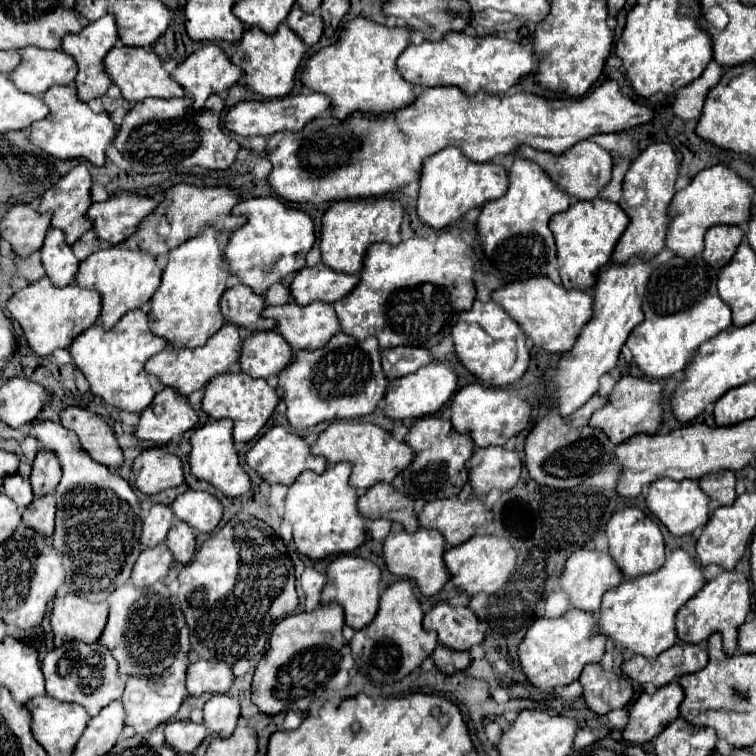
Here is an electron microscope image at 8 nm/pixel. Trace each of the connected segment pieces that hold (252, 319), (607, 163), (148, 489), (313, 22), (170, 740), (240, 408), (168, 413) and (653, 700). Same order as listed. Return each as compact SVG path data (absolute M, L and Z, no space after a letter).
M241 283L227 289L221 297L221 315L225 315L227 323L237 327L245 327L247 331L269 331L275 329L273 319L263 319L261 311L265 309L265 301L261 295L255 295L249 287Z
M587 139L581 143L575 143L575 147L569 147L569 151L565 151L561 155L537 151L533 147L519 147L515 151L515 157L533 159L541 169L545 169L545 173L553 179L553 183L557 183L557 187L561 187L561 191L569 193L577 201L597 199L599 191L611 181L611 165L613 165L611 155L605 149L601 149L597 143L591 143Z
M147 449L133 461L135 487L145 495L177 487L183 483L183 463L167 449Z
M293 5L289 17L287 17L287 25L291 31L295 31L303 41L305 45L315 45L321 35L323 35L323 21L317 13L303 13L297 5Z
M173 721L165 727L165 743L171 745L175 751L193 753L203 739L207 737L207 729L203 723L191 721Z
M223 373L213 377L205 387L203 387L203 403L201 409L213 417L213 419L231 419L233 421L233 439L237 443L247 443L251 441L259 429L267 423L267 419L273 415L279 395L273 387L267 385L265 379L253 379L245 373Z
M163 389L155 395L153 403L141 413L135 427L135 437L143 441L169 443L177 441L183 433L195 429L197 413L185 397L175 395L173 389Z
M679 683L659 687L655 693L643 693L629 709L629 723L623 729L623 739L643 745L657 737L669 723L679 717L679 705L683 701L683 689Z

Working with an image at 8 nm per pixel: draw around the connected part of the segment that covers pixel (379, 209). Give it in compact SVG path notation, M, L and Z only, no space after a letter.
M357 199L331 203L321 219L321 261L339 273L361 273L363 257L371 243L383 241L397 245L401 241L401 219L403 207L395 199Z

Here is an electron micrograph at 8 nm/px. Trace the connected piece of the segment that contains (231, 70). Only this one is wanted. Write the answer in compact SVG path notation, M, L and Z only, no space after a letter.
M217 45L201 47L191 53L171 73L187 95L193 97L193 111L199 111L209 95L225 93L241 79L243 71L233 65Z

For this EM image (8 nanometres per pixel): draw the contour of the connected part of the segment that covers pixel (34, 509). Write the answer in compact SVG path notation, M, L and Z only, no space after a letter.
M45 495L33 499L33 503L23 511L23 521L27 527L35 529L37 533L51 537L55 527L55 497Z

